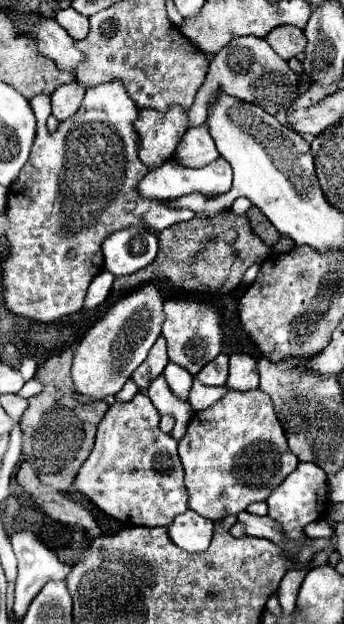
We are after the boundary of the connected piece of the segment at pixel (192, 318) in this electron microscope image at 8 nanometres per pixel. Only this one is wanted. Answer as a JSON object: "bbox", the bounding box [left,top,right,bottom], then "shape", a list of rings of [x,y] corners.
{"bbox":[163,299,221,375],"shape":[[[169,299],[165,301],[163,337],[167,339],[169,359],[197,375],[209,361],[221,353],[221,315],[205,301],[195,299]]]}

